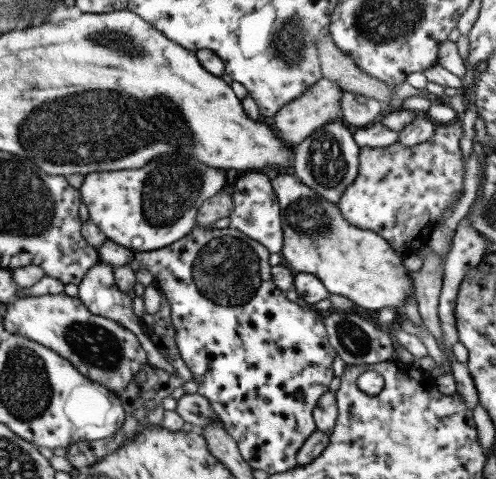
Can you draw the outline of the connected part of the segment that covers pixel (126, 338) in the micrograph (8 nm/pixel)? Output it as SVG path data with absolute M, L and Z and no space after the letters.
M45 294L42 296L15 297L4 309L4 330L57 352L69 360L80 374L87 376L112 392L118 392L140 373L148 363L148 356L138 342L136 334L118 322L92 314L78 296Z

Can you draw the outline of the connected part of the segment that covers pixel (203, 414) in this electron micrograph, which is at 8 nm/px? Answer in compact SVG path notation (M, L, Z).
M196 392L185 394L178 399L175 411L182 417L182 420L193 424L197 431L201 431L206 425L211 424L211 420L217 419L211 406L208 398Z

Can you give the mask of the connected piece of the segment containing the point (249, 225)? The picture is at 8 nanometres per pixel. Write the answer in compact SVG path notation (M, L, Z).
M247 172L244 176L235 178L230 194L233 206L228 216L229 226L260 242L270 253L280 253L283 247L282 220L270 178L261 172Z

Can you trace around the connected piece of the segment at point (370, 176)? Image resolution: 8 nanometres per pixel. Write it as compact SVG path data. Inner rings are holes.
M456 119L456 123L436 126L434 135L427 142L411 148L396 142L387 148L361 149L358 177L344 190L337 205L341 216L356 228L380 234L400 255L419 252L428 246L430 234L437 226L442 212L462 196L464 163L460 142L463 137L462 120Z

